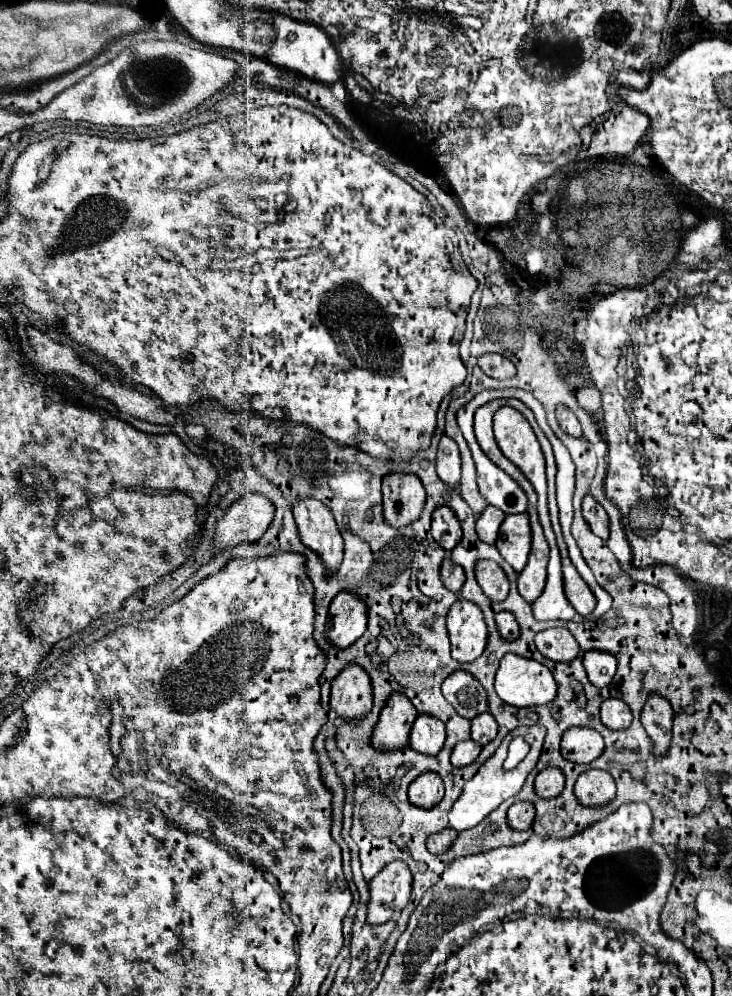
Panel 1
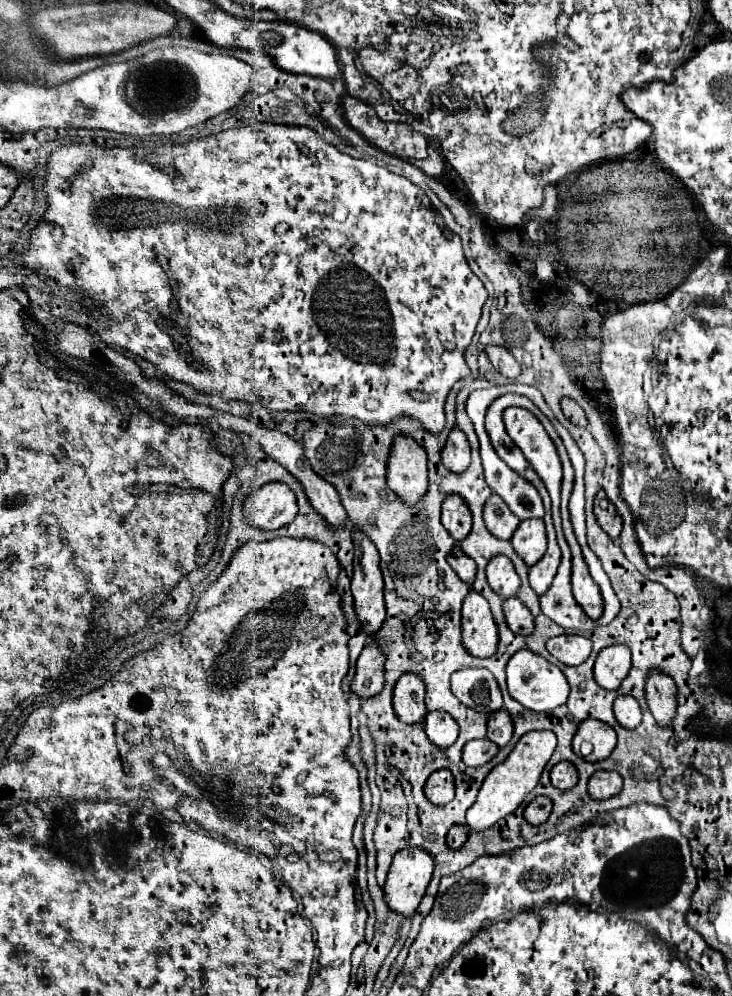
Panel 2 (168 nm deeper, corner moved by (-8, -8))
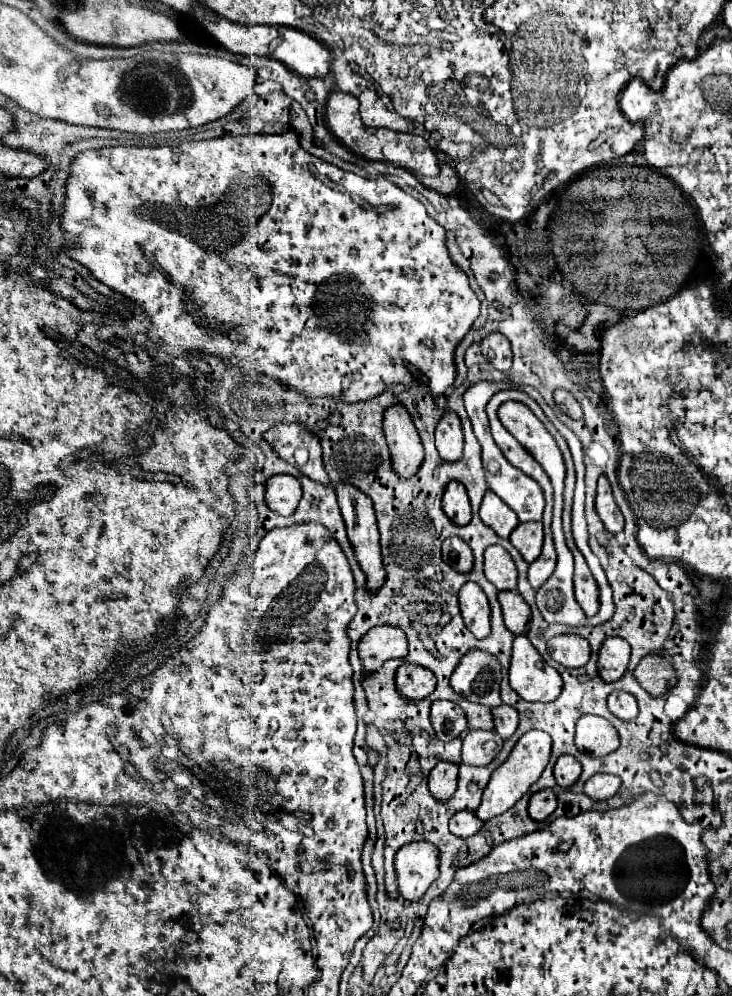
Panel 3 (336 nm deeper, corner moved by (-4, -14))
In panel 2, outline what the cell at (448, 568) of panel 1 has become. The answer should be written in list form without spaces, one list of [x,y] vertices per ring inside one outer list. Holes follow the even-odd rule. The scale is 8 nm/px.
[[[456,544],[450,554],[448,554],[448,564],[454,568],[454,572],[462,578],[462,582],[466,582],[468,586],[472,586],[474,582],[474,576],[476,576],[476,562],[472,558],[468,558],[460,544]]]

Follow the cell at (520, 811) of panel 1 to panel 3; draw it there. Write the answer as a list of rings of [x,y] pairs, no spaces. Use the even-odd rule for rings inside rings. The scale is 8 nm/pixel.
[[[540,790],[536,794],[532,794],[530,798],[530,804],[528,804],[528,814],[532,820],[536,822],[542,822],[546,820],[552,812],[556,810],[556,796],[552,790]]]

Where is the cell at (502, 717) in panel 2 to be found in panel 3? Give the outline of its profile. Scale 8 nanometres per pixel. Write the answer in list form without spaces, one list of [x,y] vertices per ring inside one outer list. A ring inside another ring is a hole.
[[[502,704],[500,708],[492,710],[492,716],[494,716],[494,732],[502,740],[508,740],[518,726],[518,712],[512,706]]]

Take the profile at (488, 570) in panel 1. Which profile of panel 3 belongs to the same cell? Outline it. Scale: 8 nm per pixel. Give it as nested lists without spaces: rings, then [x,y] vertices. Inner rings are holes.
[[[488,546],[484,552],[484,574],[502,592],[514,590],[518,570],[512,556],[502,546]]]

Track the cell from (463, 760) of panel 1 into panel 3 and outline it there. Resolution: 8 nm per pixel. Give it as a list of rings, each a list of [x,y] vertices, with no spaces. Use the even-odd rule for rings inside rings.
[[[470,730],[462,744],[462,762],[466,766],[488,766],[502,750],[502,740],[494,732]]]

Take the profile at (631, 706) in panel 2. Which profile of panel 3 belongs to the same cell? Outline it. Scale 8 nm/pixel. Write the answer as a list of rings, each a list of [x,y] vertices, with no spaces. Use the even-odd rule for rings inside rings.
[[[612,692],[608,696],[608,710],[620,718],[620,720],[634,720],[638,716],[638,704],[636,704],[636,698],[632,698],[628,692]]]

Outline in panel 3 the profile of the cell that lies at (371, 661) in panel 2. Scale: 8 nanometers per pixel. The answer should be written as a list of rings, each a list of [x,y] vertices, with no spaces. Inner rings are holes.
[[[376,626],[362,636],[358,644],[358,654],[364,666],[364,676],[378,670],[386,660],[400,658],[408,654],[408,642],[404,634],[392,626]]]

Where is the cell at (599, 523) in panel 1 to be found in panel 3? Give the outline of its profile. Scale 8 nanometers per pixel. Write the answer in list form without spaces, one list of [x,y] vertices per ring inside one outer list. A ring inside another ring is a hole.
[[[606,476],[598,478],[598,494],[596,494],[596,512],[600,516],[600,520],[604,522],[606,530],[612,534],[620,534],[624,530],[624,516],[618,510],[614,496],[612,496],[612,488],[606,480]]]

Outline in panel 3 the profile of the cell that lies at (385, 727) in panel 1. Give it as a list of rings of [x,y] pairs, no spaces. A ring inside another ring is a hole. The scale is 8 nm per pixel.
[[[402,664],[396,672],[396,688],[400,696],[410,702],[424,700],[428,694],[434,692],[434,686],[436,686],[434,674],[416,664]]]

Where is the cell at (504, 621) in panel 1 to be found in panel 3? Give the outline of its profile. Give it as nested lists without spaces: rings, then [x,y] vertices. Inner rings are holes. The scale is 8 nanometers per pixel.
[[[500,592],[498,600],[500,600],[500,606],[502,606],[502,616],[504,616],[506,628],[514,636],[528,634],[528,628],[530,628],[530,608],[522,600],[522,596],[516,594],[516,592]]]

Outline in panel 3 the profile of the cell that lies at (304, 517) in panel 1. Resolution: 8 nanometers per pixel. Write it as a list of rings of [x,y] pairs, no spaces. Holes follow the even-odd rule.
[[[300,424],[274,426],[264,434],[264,440],[274,448],[274,452],[282,460],[286,460],[288,464],[292,464],[298,469],[302,466],[300,472],[304,476],[308,476],[310,480],[322,482],[322,484],[330,482],[328,474],[324,472],[324,466],[322,466],[320,442],[304,426],[300,426]]]

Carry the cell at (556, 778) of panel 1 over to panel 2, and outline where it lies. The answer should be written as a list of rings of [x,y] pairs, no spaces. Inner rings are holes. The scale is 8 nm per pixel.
[[[558,762],[550,772],[552,784],[560,790],[570,790],[578,782],[578,770],[572,762]]]

